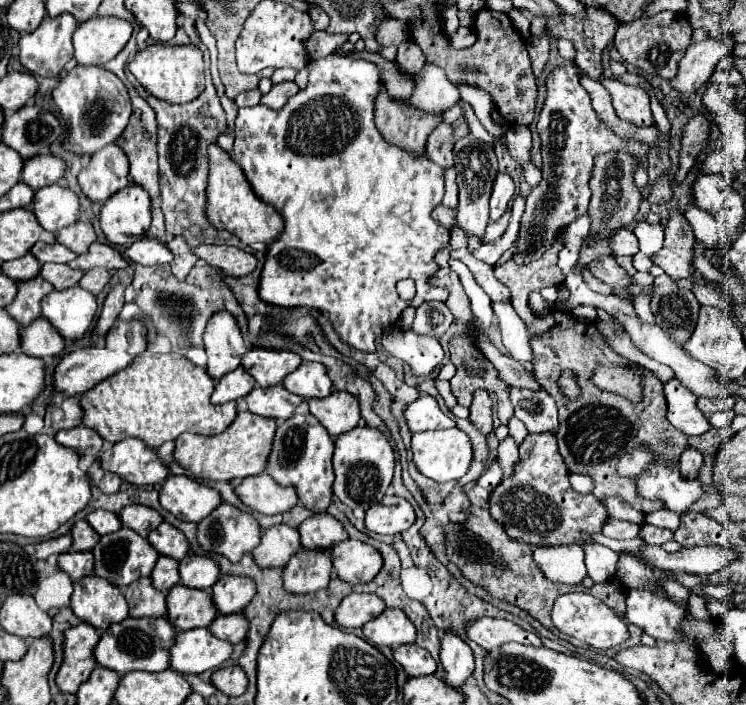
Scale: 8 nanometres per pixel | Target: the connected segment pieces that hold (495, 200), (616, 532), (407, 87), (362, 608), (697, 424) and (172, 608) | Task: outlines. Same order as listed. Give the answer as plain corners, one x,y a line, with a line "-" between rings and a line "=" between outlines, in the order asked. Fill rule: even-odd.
498,174
490,196
490,220
498,220
514,196
514,182
508,174
=
608,520
602,528
602,534
616,540
629,540
638,536
638,530
640,530
640,526
636,526
634,523
=
351,50
346,53
345,56
354,56
376,62
376,64
382,68
382,74
384,74
384,80
386,80
386,90
388,90
388,98
390,98
390,100
402,102
402,100
406,100
406,98
412,94
412,90
414,90
412,78
406,76
406,74
400,74
400,72
394,68
392,62
380,58
378,54
372,54
366,50
362,52
354,52
=
348,594
334,612
334,620
340,628
362,628
366,622
380,616
384,602
376,594
=
676,378
664,384
664,394
668,400
668,420
672,426
688,436
700,436
712,428
706,416
696,408
698,398
692,396
688,388
678,384
=
176,584
166,596
166,604
168,620
178,630
204,628
216,618
212,596
206,590
192,590

